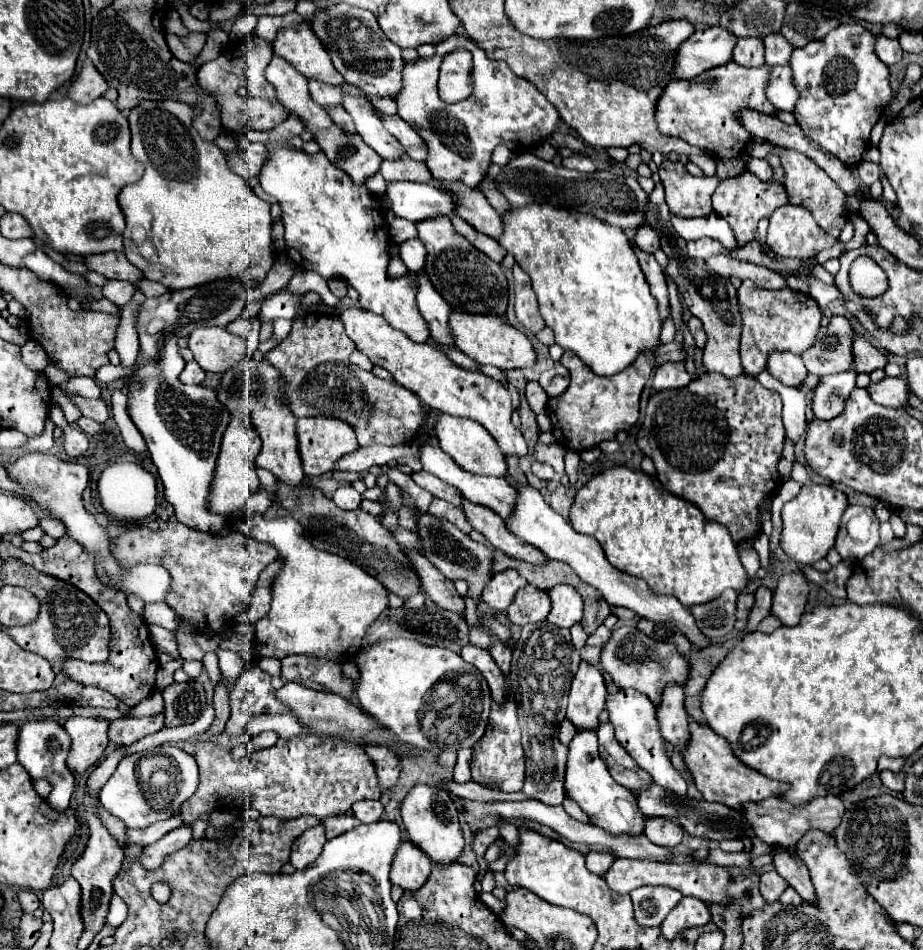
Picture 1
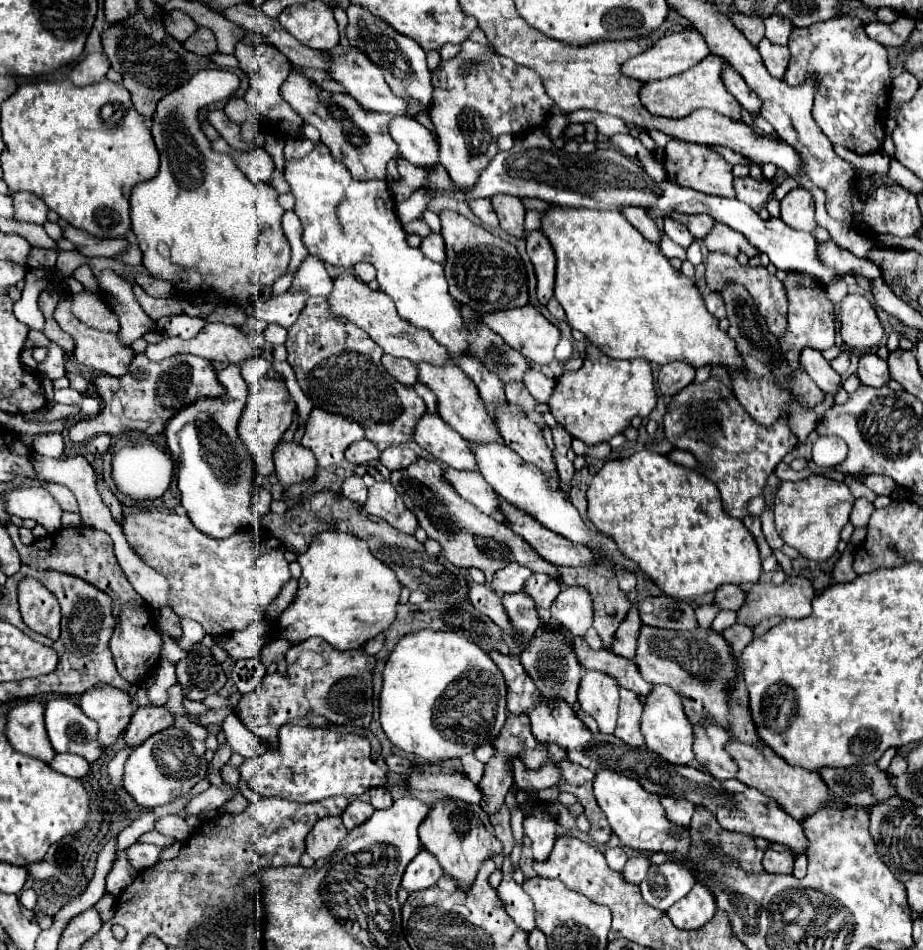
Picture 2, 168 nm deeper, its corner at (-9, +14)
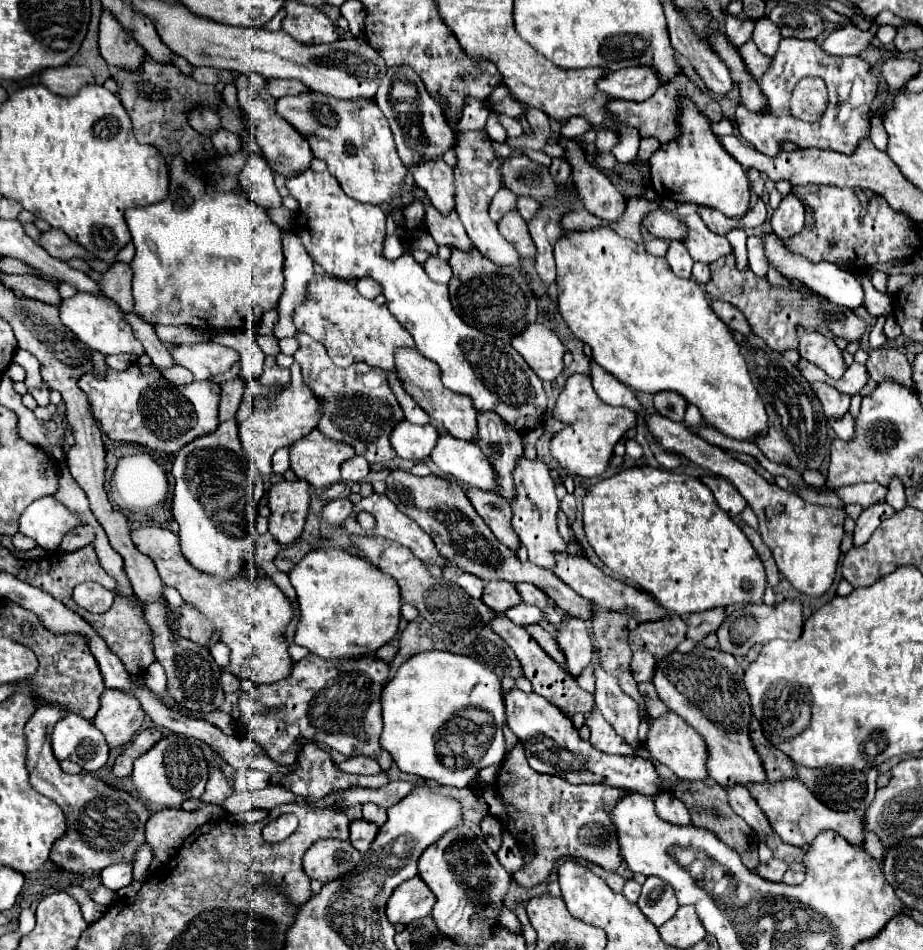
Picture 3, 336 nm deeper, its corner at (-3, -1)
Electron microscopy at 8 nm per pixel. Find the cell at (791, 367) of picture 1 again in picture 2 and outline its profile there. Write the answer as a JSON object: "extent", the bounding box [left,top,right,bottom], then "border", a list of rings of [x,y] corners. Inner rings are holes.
{"extent":[800,349,840,395],"border":[[[804,349],[800,363],[806,367],[806,373],[810,379],[826,393],[826,395],[836,395],[840,389],[840,375],[830,367],[830,363],[818,353],[816,349]]]}

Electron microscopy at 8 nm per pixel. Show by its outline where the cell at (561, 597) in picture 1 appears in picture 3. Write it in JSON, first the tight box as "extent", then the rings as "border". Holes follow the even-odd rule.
{"extent":[556,616,592,676],"border":[[[568,616],[568,624],[564,628],[556,628],[556,640],[566,654],[568,672],[572,676],[578,676],[592,660],[592,640],[588,622]]]}

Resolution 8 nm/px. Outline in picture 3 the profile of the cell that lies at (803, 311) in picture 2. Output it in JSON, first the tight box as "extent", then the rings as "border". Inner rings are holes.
{"extent":[798,330,844,374],"border":[[[798,330],[798,354],[800,358],[815,364],[826,374],[844,374],[844,358],[842,352],[836,348],[836,344],[828,338],[824,338],[818,332],[806,332]]]}

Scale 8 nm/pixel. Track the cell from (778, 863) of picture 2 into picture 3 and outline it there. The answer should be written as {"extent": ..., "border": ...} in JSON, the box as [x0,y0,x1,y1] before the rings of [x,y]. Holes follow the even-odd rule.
{"extent":[756,858,788,882],"border":[[[772,858],[766,864],[760,864],[756,868],[758,876],[762,876],[764,880],[770,880],[770,882],[780,882],[786,870],[788,870],[788,864],[784,860],[778,860],[778,858]]]}

